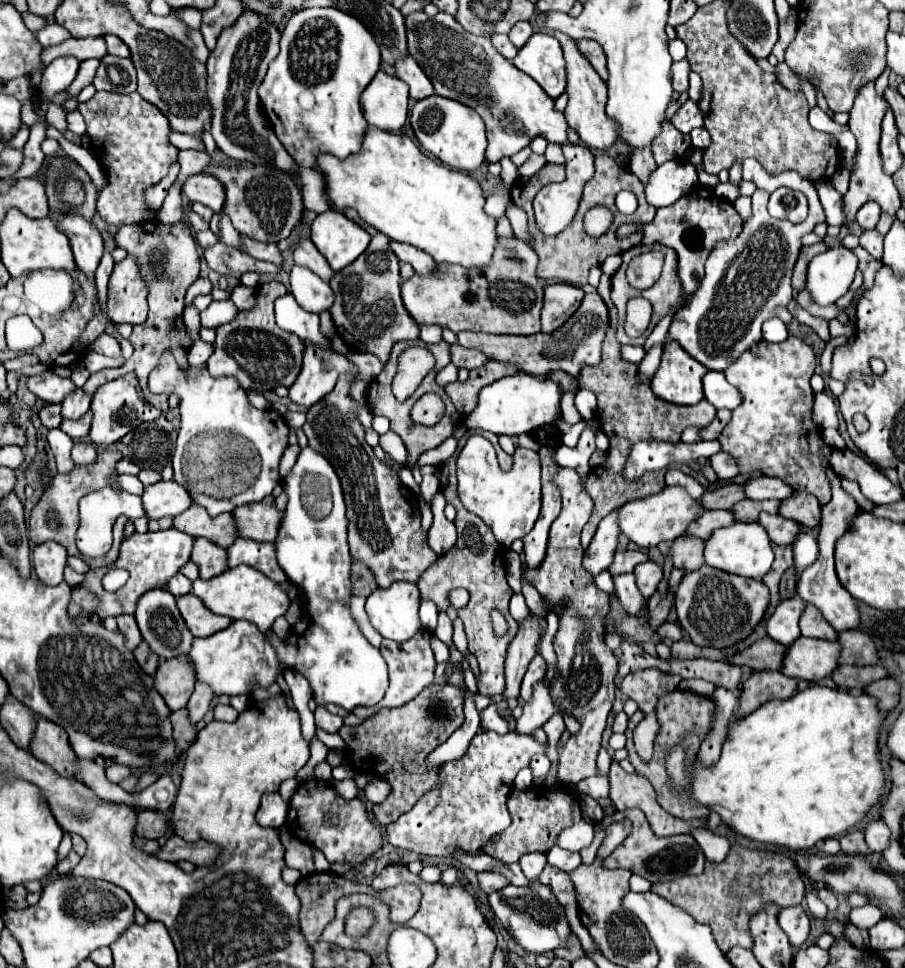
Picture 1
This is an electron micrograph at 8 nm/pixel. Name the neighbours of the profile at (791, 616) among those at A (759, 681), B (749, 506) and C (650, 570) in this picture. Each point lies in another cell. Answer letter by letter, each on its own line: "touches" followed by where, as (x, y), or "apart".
A: apart
B: apart
C: apart

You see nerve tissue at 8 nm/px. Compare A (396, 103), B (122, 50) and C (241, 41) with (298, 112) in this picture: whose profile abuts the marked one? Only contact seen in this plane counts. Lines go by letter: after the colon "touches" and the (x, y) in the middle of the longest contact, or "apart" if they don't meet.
A: touches (359, 98)
B: apart
C: touches (262, 111)

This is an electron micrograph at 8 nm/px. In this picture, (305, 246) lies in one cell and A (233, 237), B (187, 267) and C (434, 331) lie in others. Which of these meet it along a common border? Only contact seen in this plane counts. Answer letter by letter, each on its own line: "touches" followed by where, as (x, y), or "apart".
A: apart
B: apart
C: apart

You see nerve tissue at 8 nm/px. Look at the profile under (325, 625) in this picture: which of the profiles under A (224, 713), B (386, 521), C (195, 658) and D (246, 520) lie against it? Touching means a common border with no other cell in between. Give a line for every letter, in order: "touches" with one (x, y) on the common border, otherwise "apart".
A: apart
B: touches (342, 495)
C: touches (274, 651)
D: touches (278, 527)

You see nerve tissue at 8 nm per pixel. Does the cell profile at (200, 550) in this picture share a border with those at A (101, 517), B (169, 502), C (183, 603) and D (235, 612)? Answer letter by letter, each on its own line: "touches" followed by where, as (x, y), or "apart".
A: apart
B: apart
C: apart
D: touches (213, 576)

